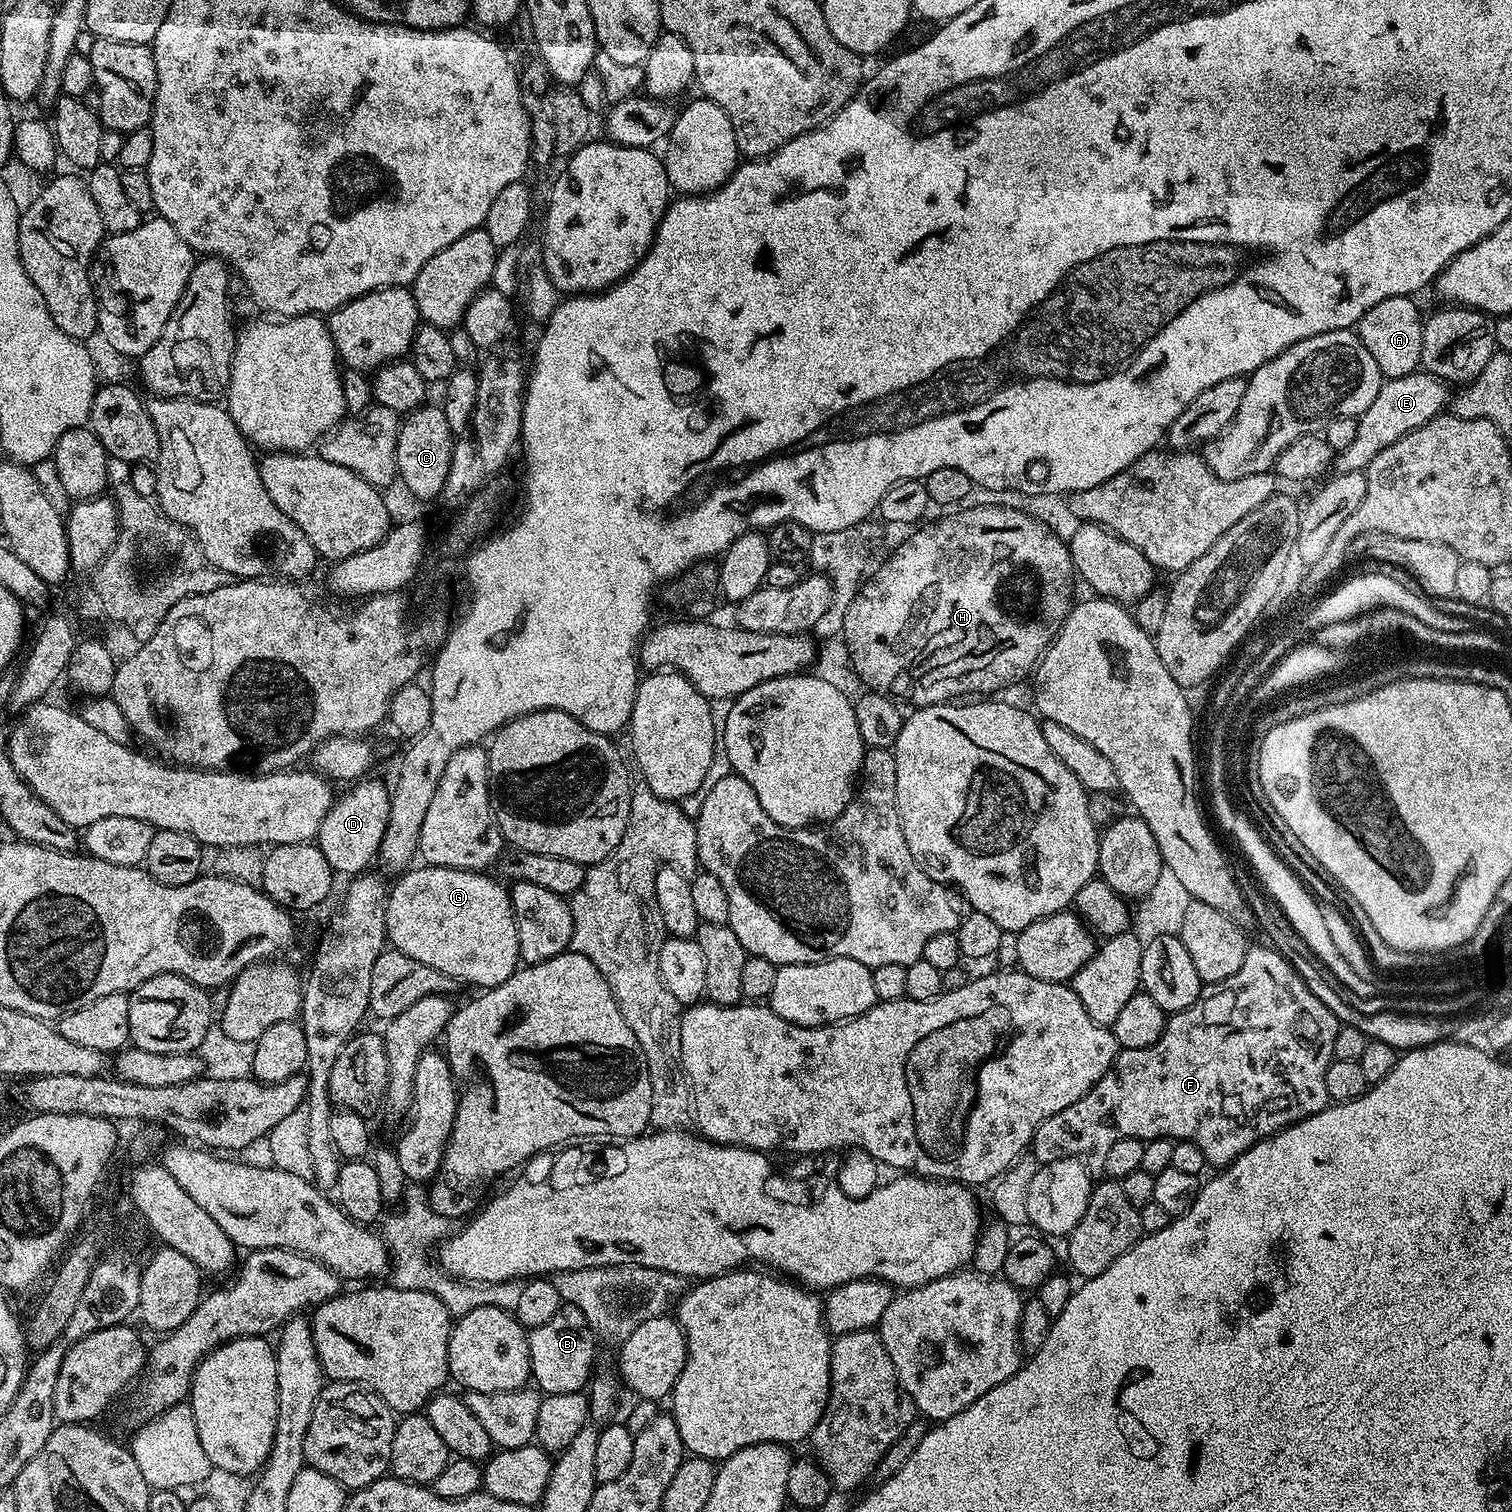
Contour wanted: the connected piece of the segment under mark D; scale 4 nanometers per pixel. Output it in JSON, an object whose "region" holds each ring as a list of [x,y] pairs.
{"region":[[[368,779],[355,781],[349,787],[352,789],[341,800],[339,797],[333,803],[326,818],[322,818],[322,826],[316,832],[315,843],[322,850],[322,854],[326,854],[326,862],[330,862],[333,873],[363,873],[367,869],[364,867],[379,857],[382,834],[390,818],[392,793],[387,783],[384,785],[380,780]]]}

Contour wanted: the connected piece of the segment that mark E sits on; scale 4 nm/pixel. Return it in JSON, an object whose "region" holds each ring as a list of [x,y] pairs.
{"region":[[[1417,370],[1402,378],[1385,379],[1378,390],[1378,398],[1374,398],[1374,402],[1370,402],[1368,409],[1357,419],[1354,442],[1350,442],[1350,446],[1335,457],[1335,471],[1364,472],[1369,462],[1382,454],[1386,446],[1398,442],[1398,438],[1410,434],[1410,430],[1421,428],[1435,416],[1441,415],[1449,404],[1449,385],[1429,372]]]}

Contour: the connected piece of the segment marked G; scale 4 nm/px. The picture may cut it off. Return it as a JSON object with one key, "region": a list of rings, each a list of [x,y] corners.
{"region":[[[419,867],[405,871],[397,879],[401,880],[391,885],[386,906],[387,943],[402,954],[452,976],[457,982],[465,980],[473,984],[476,990],[487,990],[506,982],[506,978],[513,976],[521,963],[518,926],[509,889],[499,879],[491,880],[483,871]]]}

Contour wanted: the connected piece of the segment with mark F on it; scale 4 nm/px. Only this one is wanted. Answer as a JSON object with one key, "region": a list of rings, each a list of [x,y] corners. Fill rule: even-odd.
{"region":[[[1271,946],[1249,947],[1246,958],[1242,958],[1242,966],[1238,966],[1238,971],[1235,974],[1230,974],[1230,978],[1222,978],[1222,982],[1204,984],[1201,987],[1199,998],[1190,1007],[1181,1012],[1171,1013],[1165,1019],[1162,1034],[1158,1038],[1158,1042],[1154,1042],[1154,1046],[1125,1048],[1117,1051],[1116,1060],[1112,1067],[1085,1096],[1078,1098],[1078,1102],[1074,1102],[1074,1106],[1066,1106],[1066,1110],[1058,1110],[1058,1114],[1050,1114],[1050,1118],[1046,1118],[1046,1122],[1042,1122],[1042,1126],[1038,1126],[1038,1130],[1034,1130],[1030,1156],[1036,1159],[1037,1165],[1058,1162],[1062,1158],[1076,1158],[1083,1160],[1093,1169],[1100,1170],[1104,1167],[1106,1150],[1110,1150],[1110,1146],[1114,1146],[1114,1142],[1118,1142],[1122,1138],[1138,1138],[1142,1141],[1157,1140],[1164,1136],[1173,1142],[1177,1140],[1194,1142],[1194,1146],[1198,1146],[1198,1150],[1202,1150],[1205,1161],[1211,1167],[1213,1164],[1213,1169],[1226,1168],[1235,1162],[1243,1152],[1250,1150],[1250,1146],[1254,1146],[1264,1137],[1272,1136],[1275,1132],[1289,1128],[1290,1125],[1305,1120],[1308,1116],[1318,1114],[1322,1109],[1328,1107],[1330,1101],[1326,1094],[1326,1070],[1333,1061],[1334,1034],[1338,1034],[1340,1025],[1341,1023],[1334,1013],[1310,992],[1306,982],[1296,972],[1295,966],[1281,952],[1277,952]]]}

